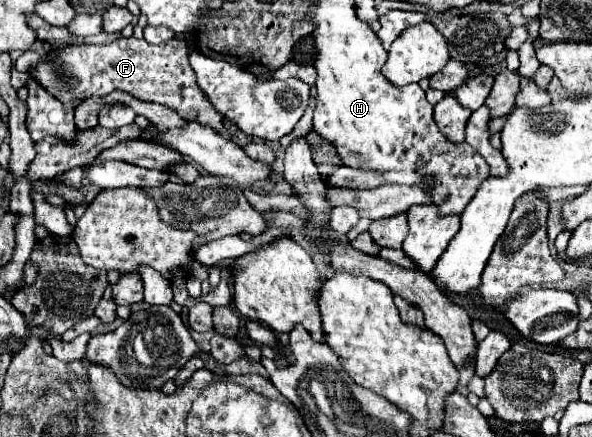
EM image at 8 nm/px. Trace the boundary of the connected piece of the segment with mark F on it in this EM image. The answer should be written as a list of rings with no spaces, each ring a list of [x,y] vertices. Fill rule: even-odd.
[[[121,37],[111,45],[67,45],[59,49],[55,59],[47,59],[31,69],[31,75],[47,87],[57,99],[63,103],[75,105],[79,99],[87,97],[103,97],[115,89],[127,91],[141,101],[153,101],[161,105],[169,105],[181,117],[197,117],[197,121],[205,121],[213,125],[221,135],[229,137],[223,127],[223,117],[209,105],[205,95],[197,85],[197,75],[189,65],[189,45],[185,39],[171,39],[161,45],[151,45],[145,39]]]

